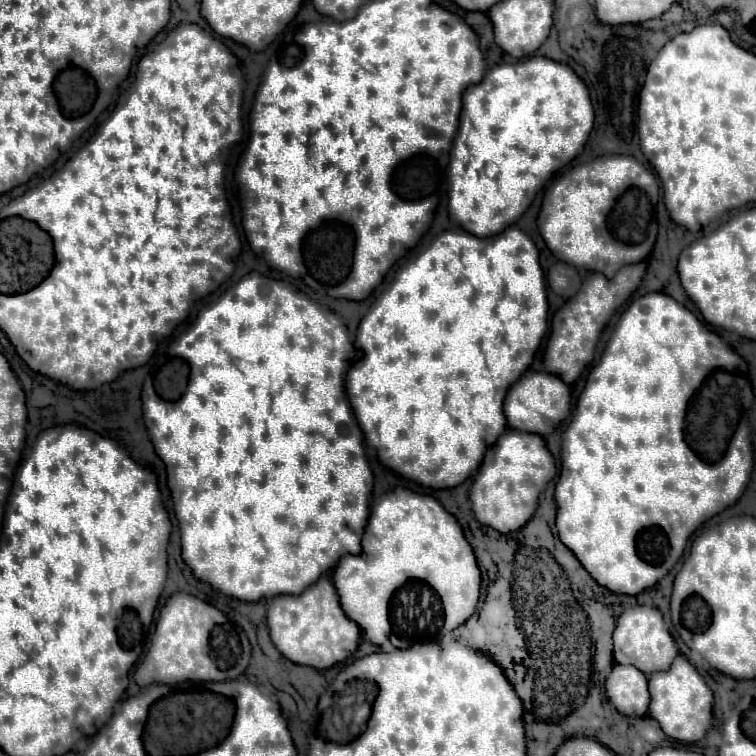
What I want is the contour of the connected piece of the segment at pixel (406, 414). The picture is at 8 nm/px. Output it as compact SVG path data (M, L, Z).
M507 228L505 232L491 238L475 238L463 230L443 232L423 254L419 254L413 262L409 262L397 272L393 286L385 294L381 294L381 298L371 308L371 312L359 322L355 348L363 356L349 364L349 370L345 374L345 392L353 408L353 416L363 432L365 446L377 450L377 458L385 468L393 470L395 474L423 488L445 490L445 488L459 486L461 482L465 482L469 476L475 474L475 470L481 464L481 458L485 456L485 450L493 446L493 442L507 428L503 416L503 398L507 394L507 388L533 362L533 354L539 348L545 330L547 330L547 294L545 294L543 272L539 266L539 252L525 232L517 228Z

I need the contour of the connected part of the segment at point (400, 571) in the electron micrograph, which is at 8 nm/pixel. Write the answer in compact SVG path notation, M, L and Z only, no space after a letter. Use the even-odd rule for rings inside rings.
M397 488L397 490L389 492L389 494L371 510L369 524L367 524L367 528L365 528L365 532L363 532L361 548L363 548L363 550L361 550L359 556L345 554L345 556L337 562L337 566L335 566L335 570L333 570L333 586L335 586L337 594L339 594L339 602L341 602L341 608L343 608L343 612L345 612L345 616L347 616L349 620L357 622L357 626L361 626L363 636L365 636L371 644L375 644L375 646L379 646L379 648L391 644L393 648L407 650L409 646L413 646L413 644L417 644L417 642L439 642L439 640L443 640L447 634L451 634L455 628L459 628L461 624L465 624L465 622L471 618L471 614L475 612L475 606L477 606L477 600L479 600L479 588L481 588L481 572L479 572L479 568L477 568L473 550L471 550L469 542L467 542L465 536L463 536L461 526L457 524L457 520L455 520L449 512L443 510L443 506L441 506L435 498L431 498L431 496L427 496L427 494L415 494L415 492L405 490L405 488Z

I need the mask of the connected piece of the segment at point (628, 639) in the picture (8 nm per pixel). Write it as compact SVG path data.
M633 606L619 616L613 632L613 658L617 664L631 664L637 666L637 670L641 670L643 674L653 674L657 670L669 670L675 656L677 644L663 624L663 616L657 608Z

